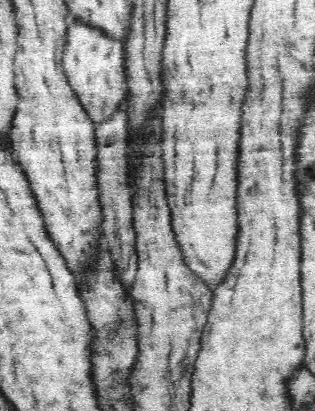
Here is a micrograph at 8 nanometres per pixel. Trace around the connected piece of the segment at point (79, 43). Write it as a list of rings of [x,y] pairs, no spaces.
[[[70,19],[66,28],[66,44],[62,65],[78,102],[95,126],[103,126],[122,112],[129,98],[127,71],[124,65],[124,45],[115,42],[90,26]]]

